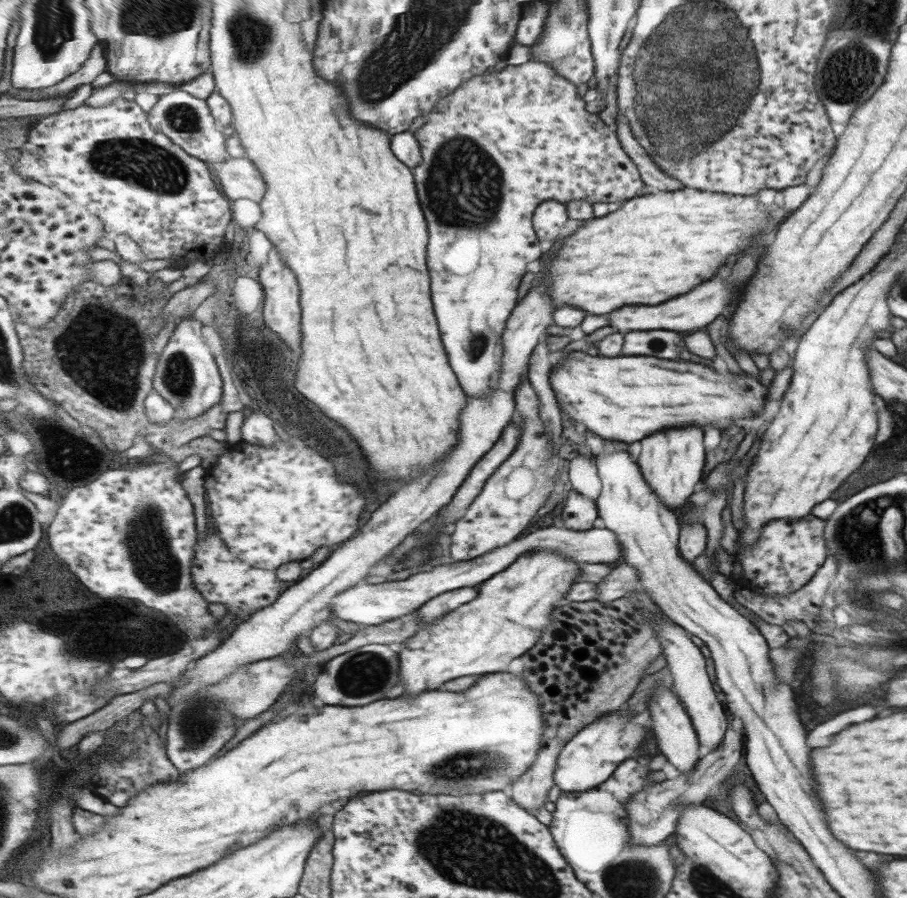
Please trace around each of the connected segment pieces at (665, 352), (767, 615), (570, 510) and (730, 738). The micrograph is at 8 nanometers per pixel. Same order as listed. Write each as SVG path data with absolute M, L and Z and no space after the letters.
M670 330L630 332L624 342L624 356L656 356L674 360L682 352L682 336Z
M828 556L826 562L816 571L810 582L788 596L766 596L765 594L757 594L750 589L738 589L735 600L745 608L752 610L764 622L776 624L776 626L782 627L789 620L800 620L803 622L819 620L820 607L823 605L824 594L830 588L831 582L837 574L836 570L838 570L836 556Z
M572 489L568 494L568 502L562 510L564 526L572 530L590 530L592 524L598 518L598 509L595 500Z
M734 717L732 722L727 725L722 744L713 752L708 753L706 758L699 759L692 772L655 783L632 796L627 803L629 814L627 823L631 841L635 845L657 845L674 833L683 808L708 801L708 793L712 790L712 786L721 784L733 772L737 761L742 758L745 738L742 720Z

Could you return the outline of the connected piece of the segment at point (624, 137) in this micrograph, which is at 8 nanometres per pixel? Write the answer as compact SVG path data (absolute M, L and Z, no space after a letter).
M618 120L620 128L620 138L623 148L628 152L631 159L637 165L642 179L652 189L652 191L680 190L683 184L668 176L651 158L648 153L640 146L640 143L634 138L629 124Z

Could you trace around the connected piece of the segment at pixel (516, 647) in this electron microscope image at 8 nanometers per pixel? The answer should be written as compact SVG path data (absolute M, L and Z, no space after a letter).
M552 552L522 554L504 572L482 584L478 596L442 616L432 626L420 628L398 652L399 677L408 694L436 690L440 684L460 676L480 676L502 672L506 666L528 652L552 622L552 610L577 582L581 563Z

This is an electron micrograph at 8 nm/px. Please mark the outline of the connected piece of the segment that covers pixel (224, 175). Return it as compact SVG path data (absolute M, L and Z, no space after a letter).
M231 157L214 167L215 179L228 198L234 201L249 198L258 203L265 199L269 189L266 177L250 157Z

